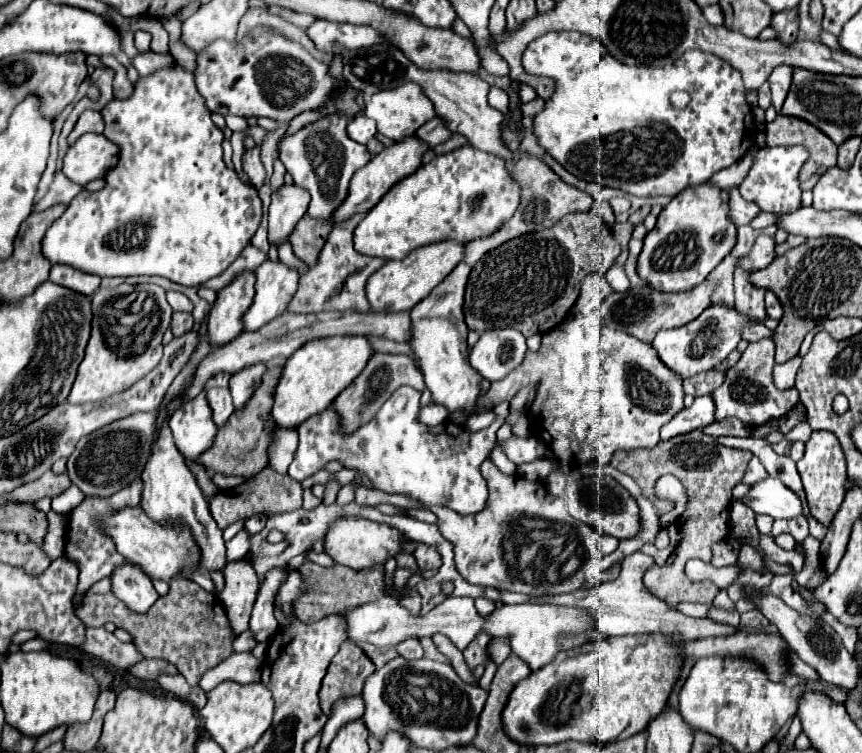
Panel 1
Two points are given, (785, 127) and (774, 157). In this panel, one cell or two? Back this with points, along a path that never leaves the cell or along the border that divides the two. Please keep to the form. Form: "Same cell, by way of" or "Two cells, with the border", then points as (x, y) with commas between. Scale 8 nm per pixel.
Two cells, with the border (763, 145), (766, 147), (801, 145), (809, 151), (807, 163), (802, 167), (802, 171), (800, 173), (800, 187), (802, 187), (803, 191)

